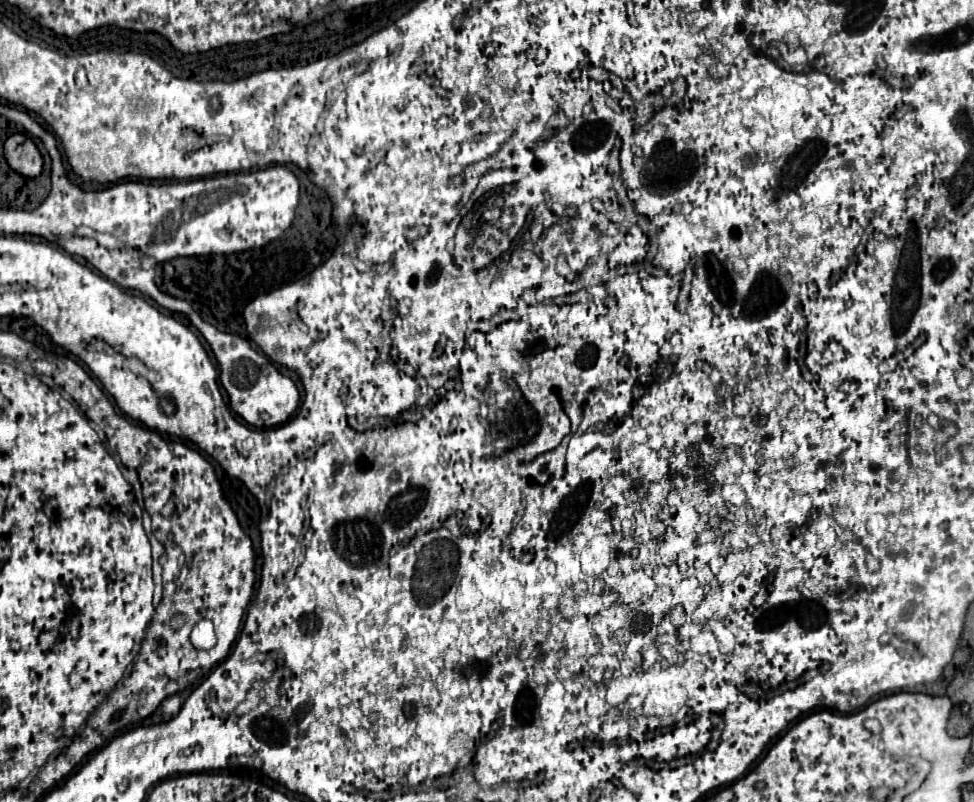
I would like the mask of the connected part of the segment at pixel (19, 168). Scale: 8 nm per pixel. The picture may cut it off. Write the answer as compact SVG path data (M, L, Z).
M12 134L4 144L4 156L10 168L26 178L36 178L44 168L40 150L26 134Z

